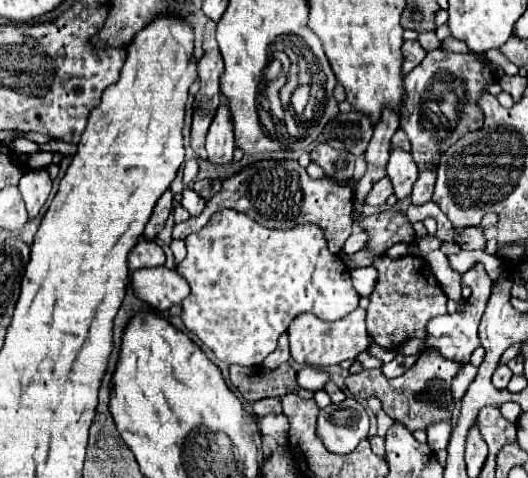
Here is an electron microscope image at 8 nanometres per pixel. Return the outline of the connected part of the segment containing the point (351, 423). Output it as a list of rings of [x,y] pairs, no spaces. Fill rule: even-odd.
[[[354,397],[320,409],[318,437],[330,453],[348,455],[368,437],[368,413]]]

